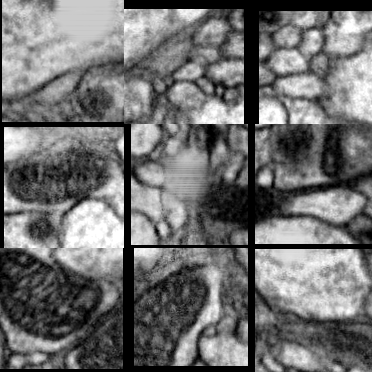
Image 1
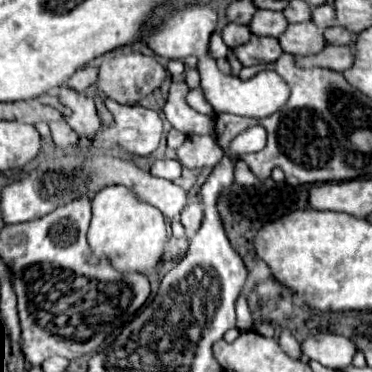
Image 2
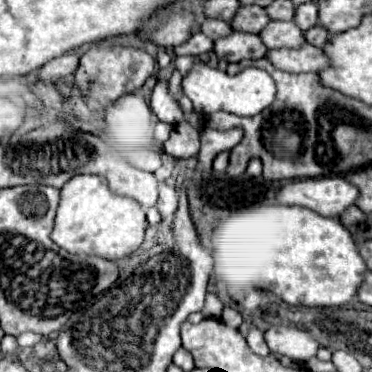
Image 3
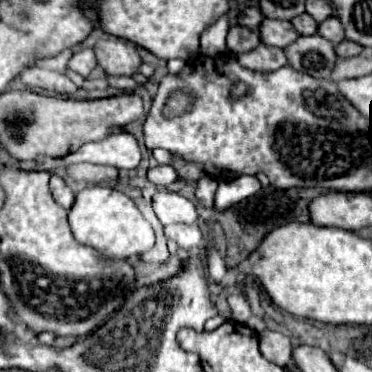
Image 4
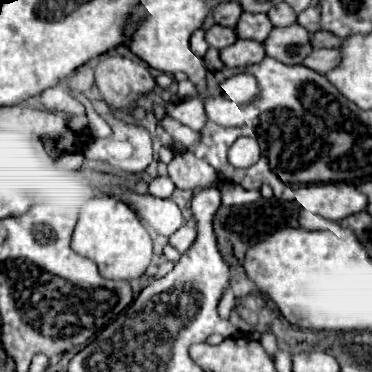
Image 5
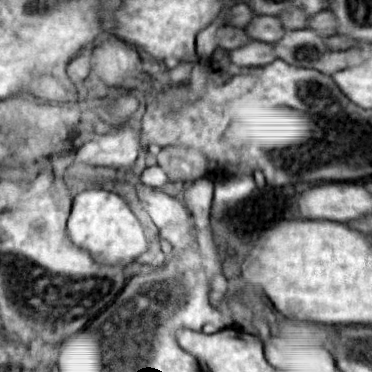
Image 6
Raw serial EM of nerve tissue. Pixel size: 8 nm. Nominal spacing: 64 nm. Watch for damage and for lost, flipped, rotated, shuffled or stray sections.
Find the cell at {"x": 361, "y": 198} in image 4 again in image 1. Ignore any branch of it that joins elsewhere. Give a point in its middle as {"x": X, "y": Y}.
{"x": 338, "y": 206}

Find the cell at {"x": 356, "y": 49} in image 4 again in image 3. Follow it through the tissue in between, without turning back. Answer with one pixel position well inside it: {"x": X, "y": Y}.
{"x": 318, "y": 37}

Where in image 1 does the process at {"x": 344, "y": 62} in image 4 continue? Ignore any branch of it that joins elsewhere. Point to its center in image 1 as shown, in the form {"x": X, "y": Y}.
{"x": 307, "y": 85}

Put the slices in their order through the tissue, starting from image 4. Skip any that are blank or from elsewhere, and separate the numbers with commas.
4, 6, 5, 2, 3, 1

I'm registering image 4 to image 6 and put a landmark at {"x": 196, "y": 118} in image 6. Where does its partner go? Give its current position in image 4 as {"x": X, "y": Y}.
{"x": 200, "y": 125}

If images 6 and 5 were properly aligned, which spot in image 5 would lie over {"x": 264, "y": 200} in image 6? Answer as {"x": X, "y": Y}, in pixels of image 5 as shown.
{"x": 271, "y": 209}

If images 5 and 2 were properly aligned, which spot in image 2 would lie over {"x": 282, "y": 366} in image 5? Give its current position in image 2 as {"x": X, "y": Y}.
{"x": 301, "y": 352}

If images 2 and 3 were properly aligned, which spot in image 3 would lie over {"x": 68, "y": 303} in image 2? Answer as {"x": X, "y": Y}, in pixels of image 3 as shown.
{"x": 38, "y": 275}

